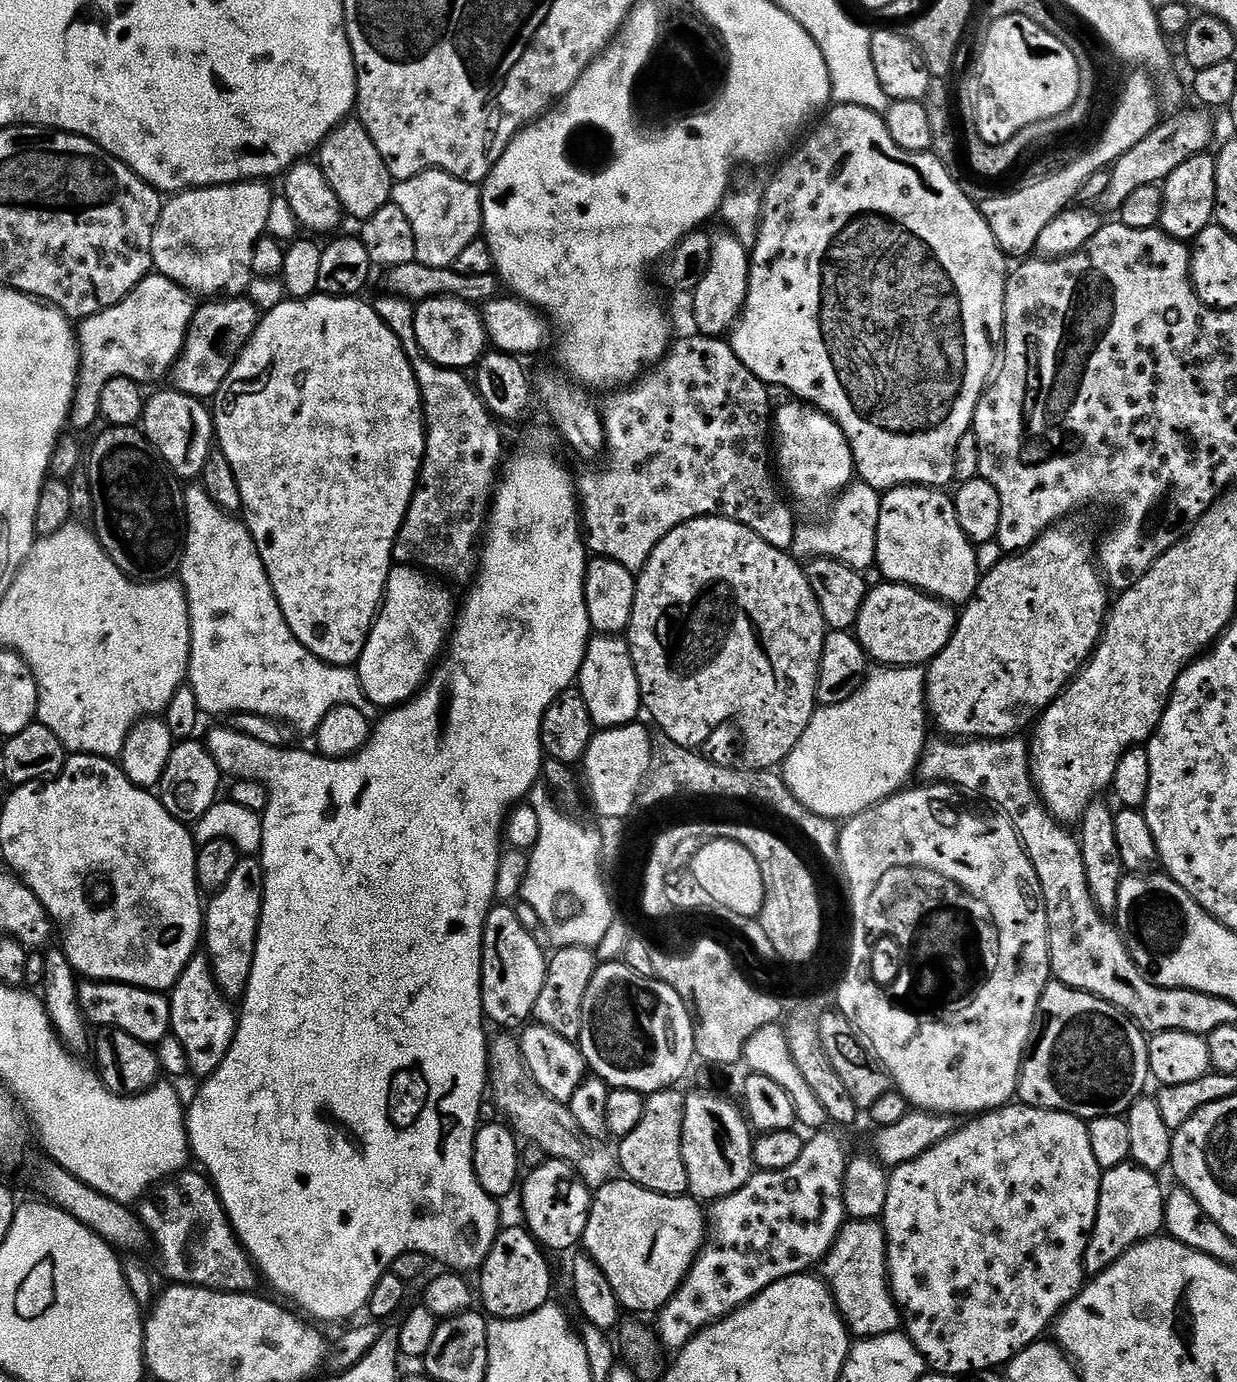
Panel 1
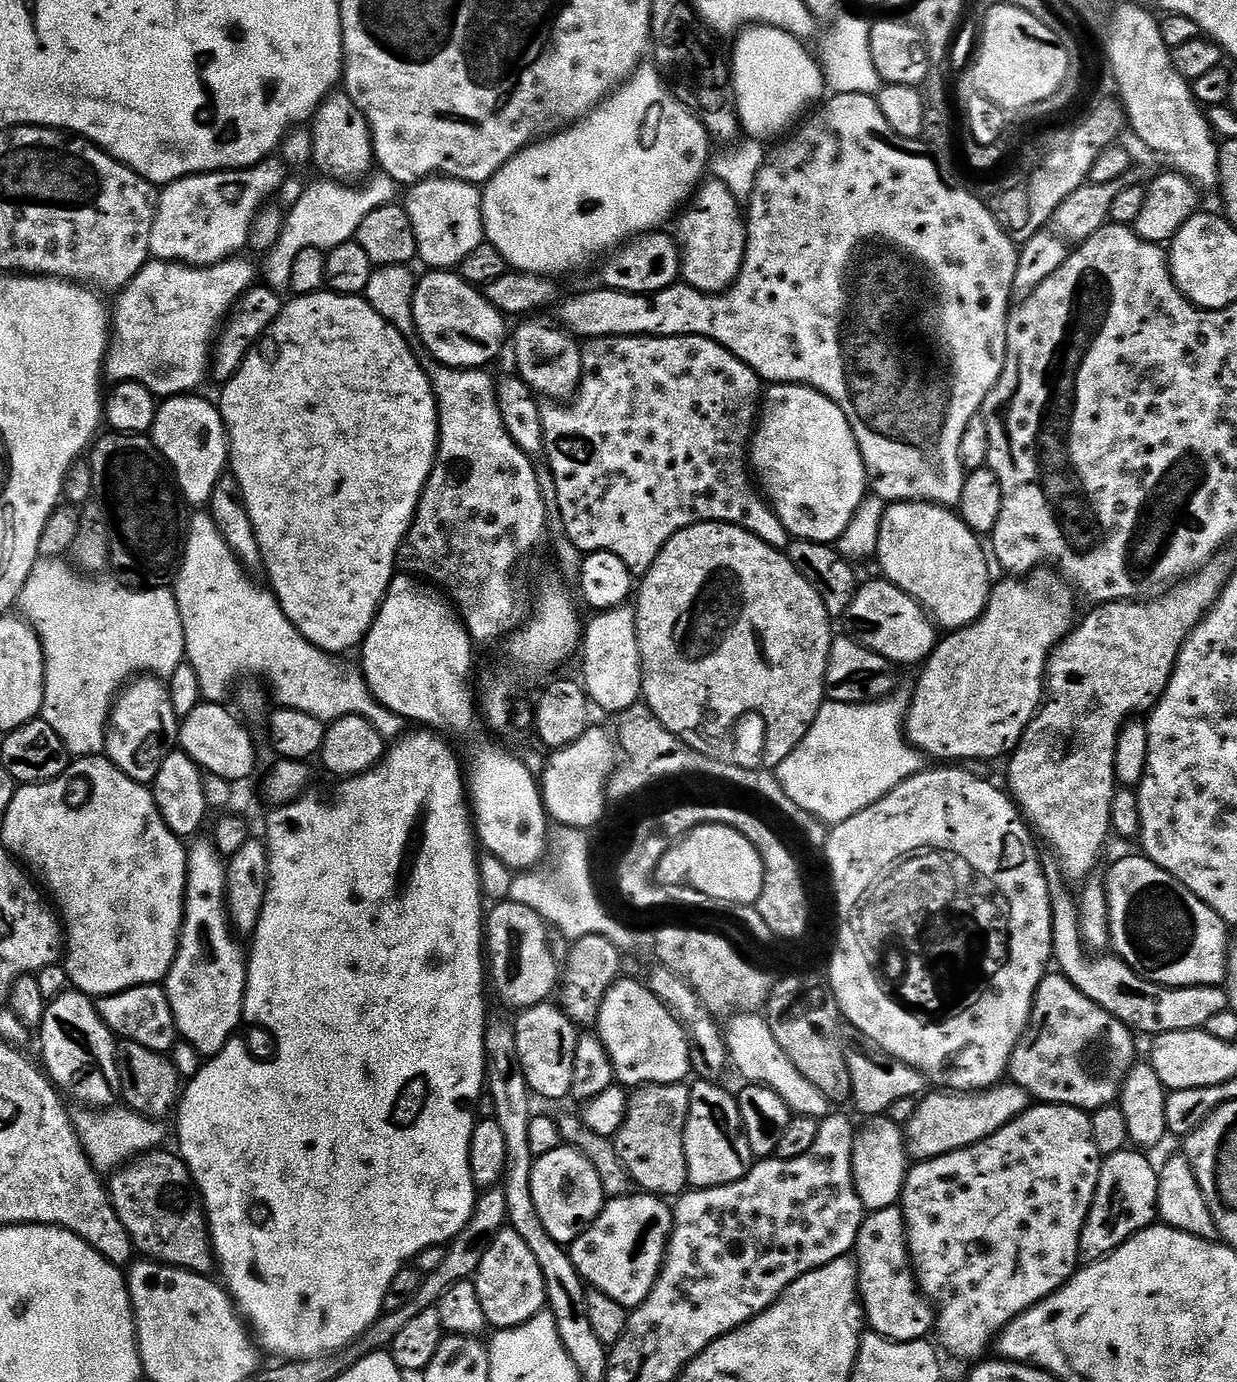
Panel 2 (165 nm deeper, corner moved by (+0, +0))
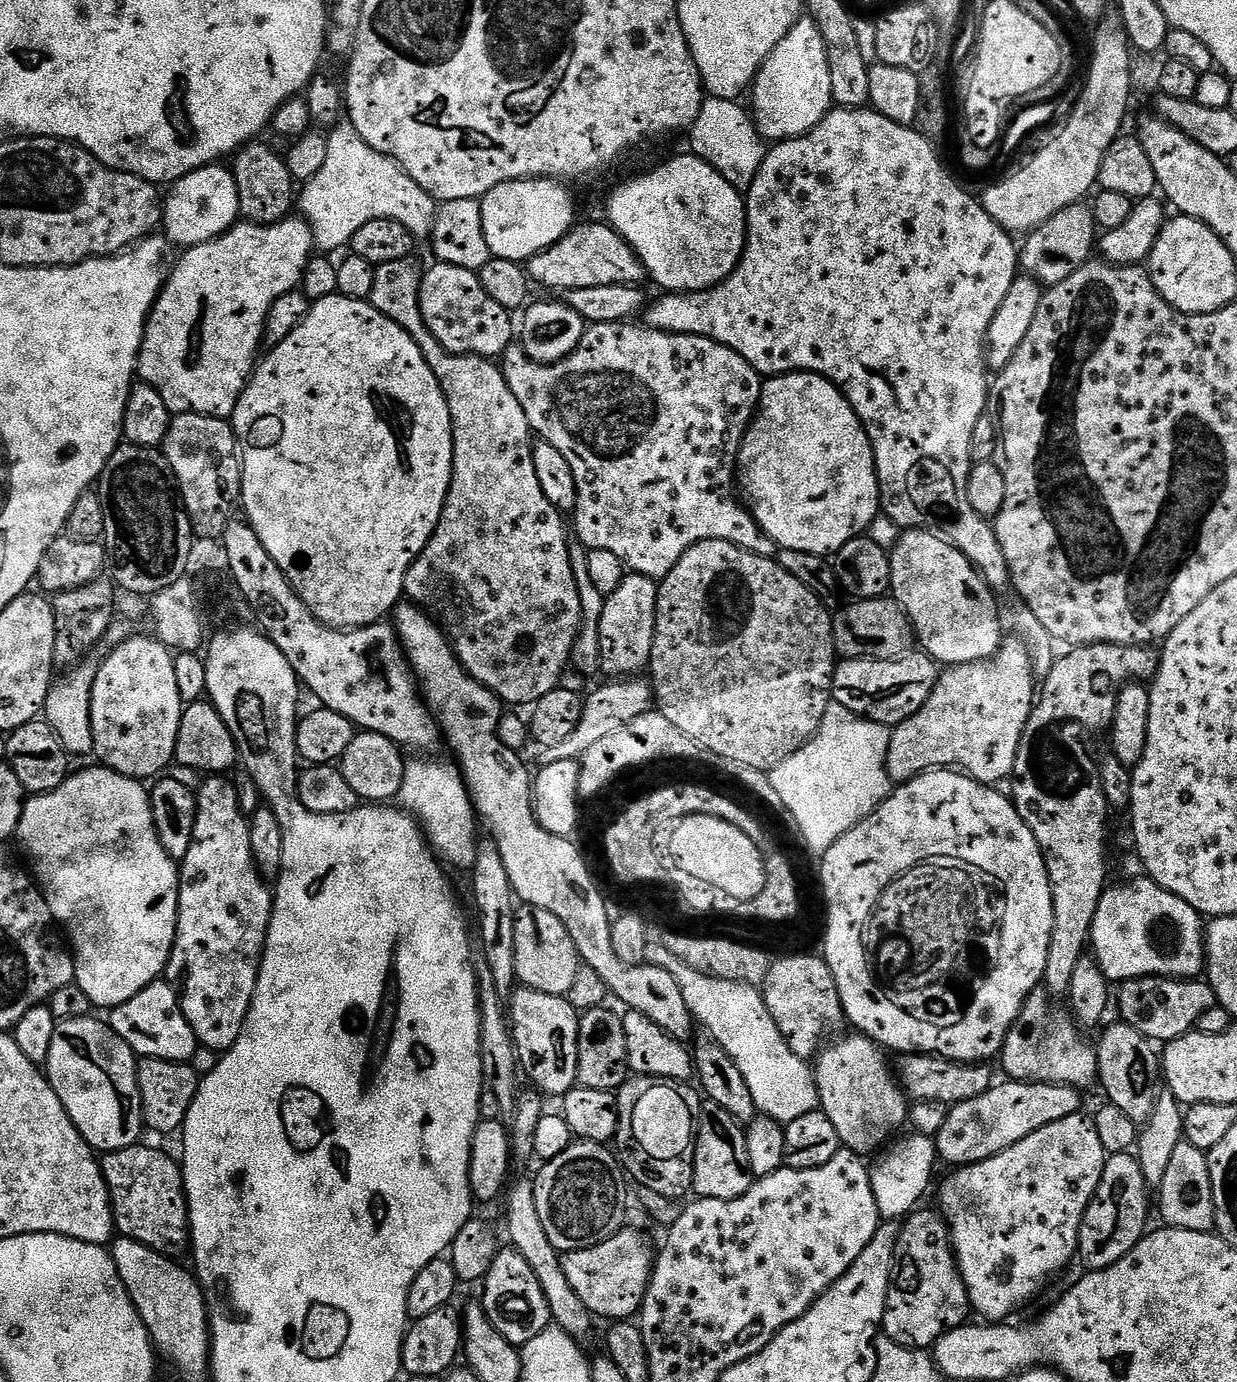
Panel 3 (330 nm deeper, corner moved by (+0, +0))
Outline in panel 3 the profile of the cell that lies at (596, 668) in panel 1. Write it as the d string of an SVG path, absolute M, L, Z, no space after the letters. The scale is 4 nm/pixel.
M628 574L625 575L622 586L618 586L618 590L614 590L614 594L607 596L604 602L604 609L602 610L602 618L600 619L600 666L601 669L606 673L609 672L609 677L612 678L632 678L640 672L649 667L652 658L652 643L654 642L654 630L656 629L656 594L658 591L657 581L651 580L648 576L642 576L639 574Z

